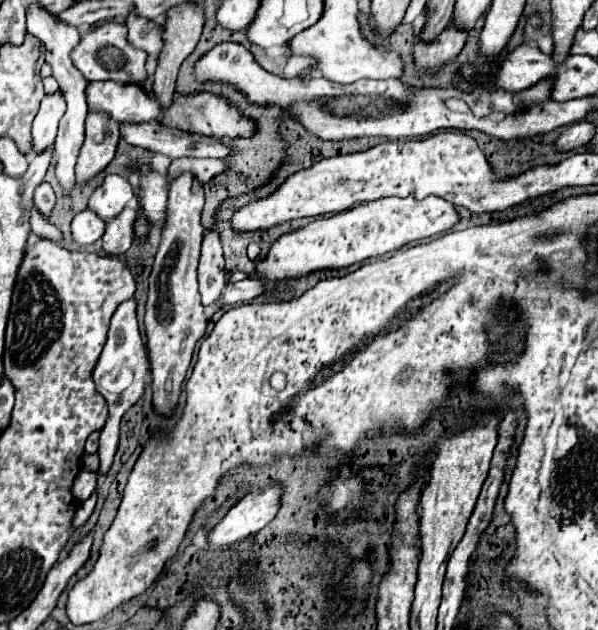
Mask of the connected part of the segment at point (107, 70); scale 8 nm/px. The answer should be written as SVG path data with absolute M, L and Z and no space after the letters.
M106 21L96 25L86 37L82 37L80 45L72 51L72 63L88 81L104 81L112 79L118 83L134 83L144 85L148 79L146 73L146 53L132 47L128 43L128 29L126 25Z

